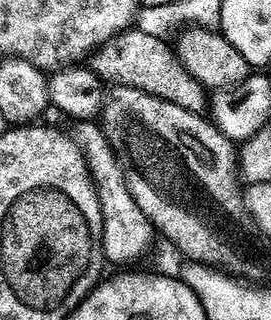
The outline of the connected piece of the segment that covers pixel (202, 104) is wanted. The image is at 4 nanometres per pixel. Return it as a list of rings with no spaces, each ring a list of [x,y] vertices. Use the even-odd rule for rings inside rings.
[[[139,29],[118,35],[112,42],[99,48],[91,58],[90,67],[106,83],[140,89],[150,96],[180,105],[189,112],[202,115],[210,105],[207,88],[188,73],[173,46],[167,40],[146,35]]]

